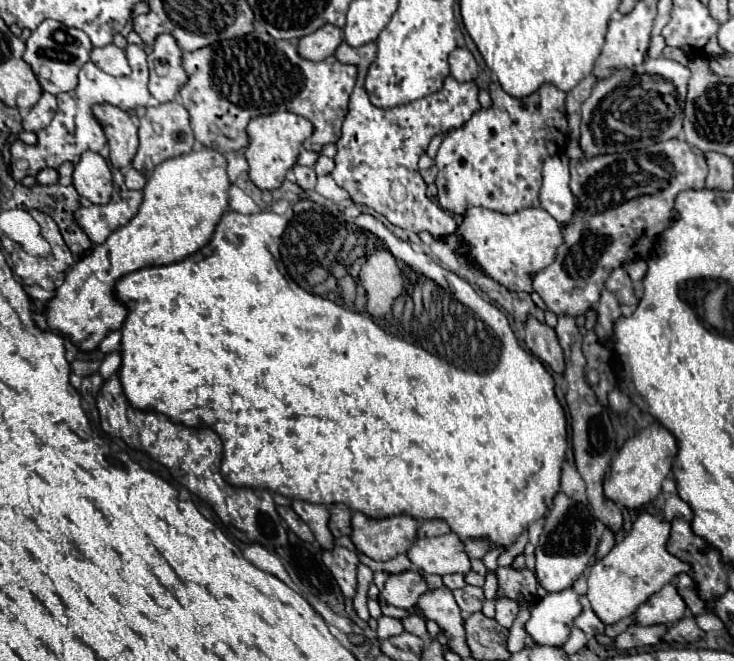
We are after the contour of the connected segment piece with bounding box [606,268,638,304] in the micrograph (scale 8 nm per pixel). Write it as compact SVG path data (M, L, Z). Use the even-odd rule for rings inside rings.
M622 268L612 270L612 274L606 280L606 288L610 292L618 292L620 300L626 302L626 304L636 304L638 302L638 298L634 296L634 290L632 290L632 282L630 282L628 274Z

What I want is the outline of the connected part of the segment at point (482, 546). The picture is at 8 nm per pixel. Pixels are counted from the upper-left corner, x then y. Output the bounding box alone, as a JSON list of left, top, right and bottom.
[464,540,490,560]

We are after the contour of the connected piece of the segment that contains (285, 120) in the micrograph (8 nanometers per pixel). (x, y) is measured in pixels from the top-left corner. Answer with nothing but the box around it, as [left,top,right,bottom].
[246,112,312,190]

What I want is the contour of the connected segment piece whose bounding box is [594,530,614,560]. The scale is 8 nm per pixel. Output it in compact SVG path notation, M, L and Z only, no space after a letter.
M604 530L602 536L600 536L600 544L598 544L598 550L596 550L596 560L598 558L604 558L604 554L608 554L608 550L612 550L614 546L614 534L610 530Z

